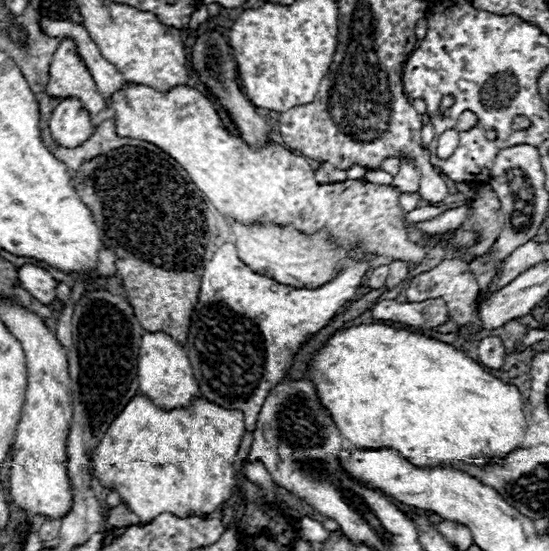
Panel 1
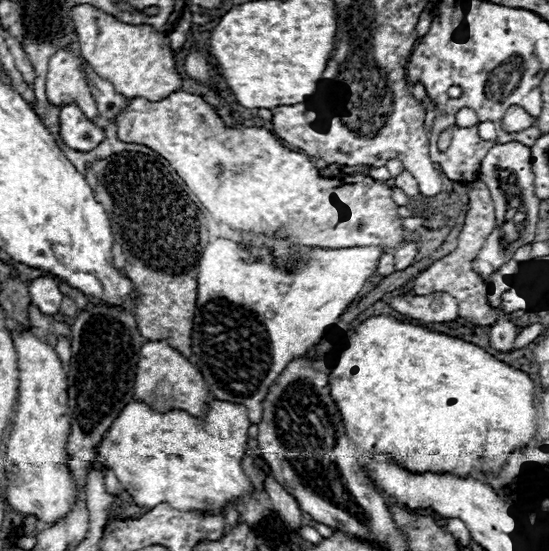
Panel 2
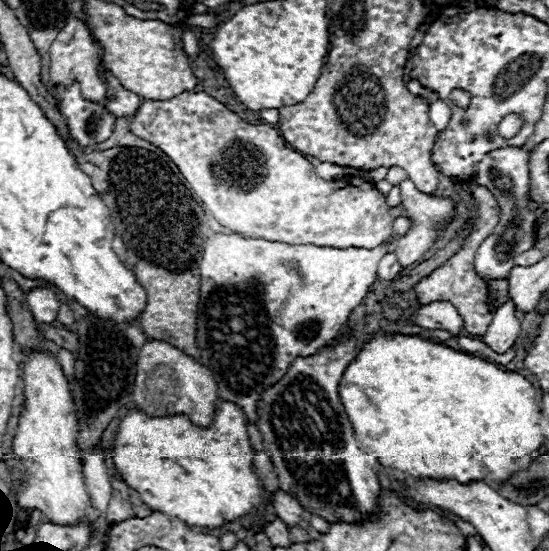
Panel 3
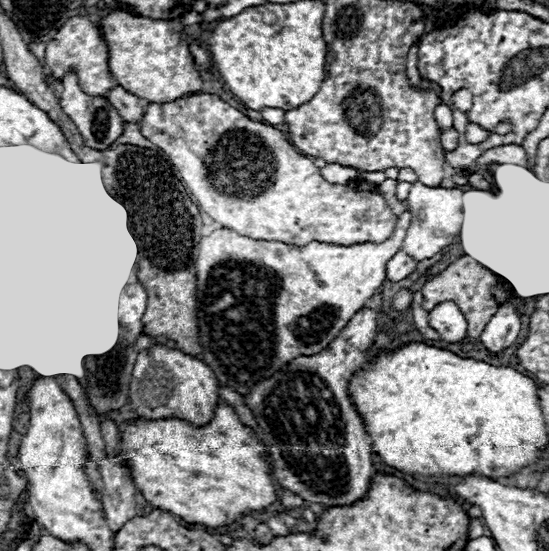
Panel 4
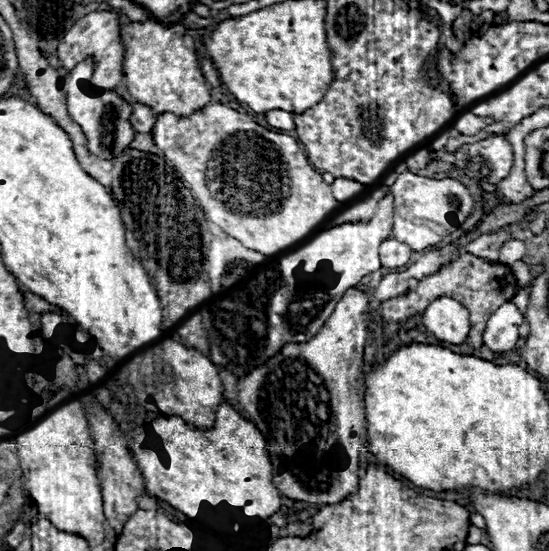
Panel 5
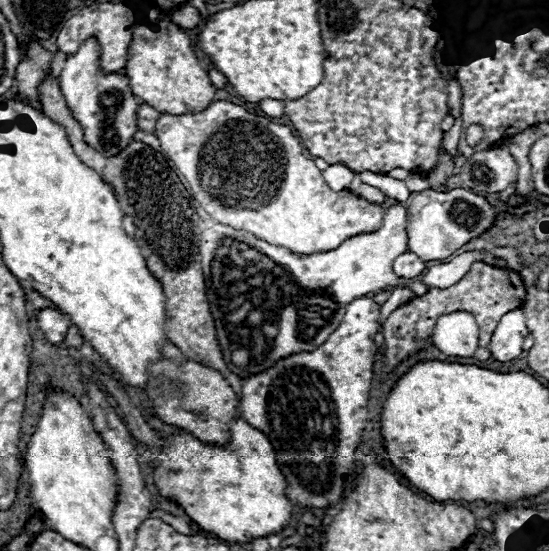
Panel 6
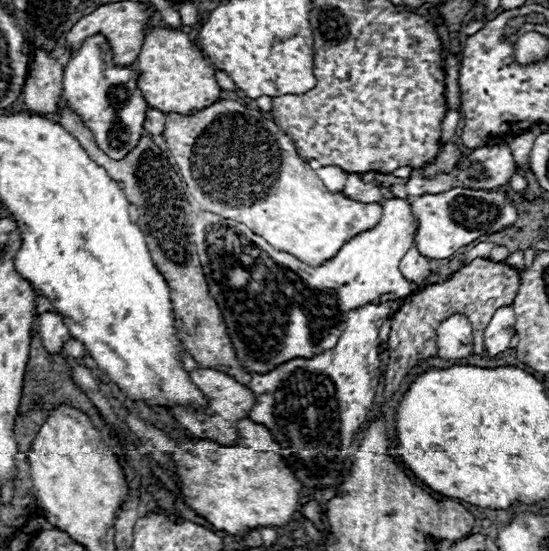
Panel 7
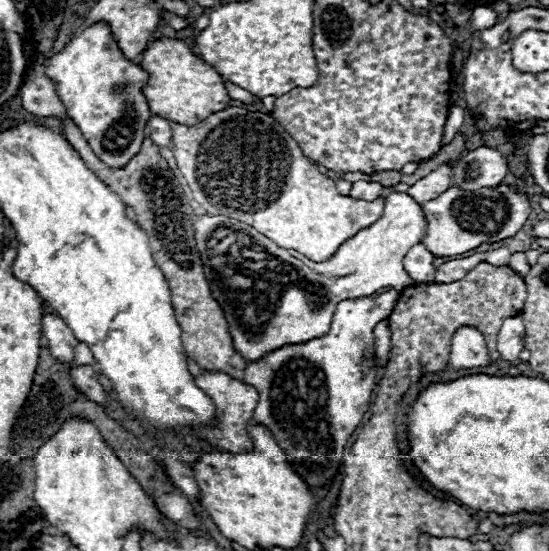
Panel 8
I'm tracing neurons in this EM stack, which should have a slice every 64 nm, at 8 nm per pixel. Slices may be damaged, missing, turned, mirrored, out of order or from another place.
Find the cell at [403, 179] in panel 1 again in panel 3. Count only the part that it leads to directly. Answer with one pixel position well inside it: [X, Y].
[428, 214]

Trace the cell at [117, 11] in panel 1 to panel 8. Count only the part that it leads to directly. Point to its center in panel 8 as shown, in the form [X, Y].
[181, 86]

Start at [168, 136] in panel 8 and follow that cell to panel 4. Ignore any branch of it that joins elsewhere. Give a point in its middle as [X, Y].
[132, 108]

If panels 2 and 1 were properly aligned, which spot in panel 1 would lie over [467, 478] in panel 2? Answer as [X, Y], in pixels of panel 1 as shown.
[471, 482]

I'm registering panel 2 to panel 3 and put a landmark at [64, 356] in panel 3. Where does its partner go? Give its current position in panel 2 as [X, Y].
[67, 355]

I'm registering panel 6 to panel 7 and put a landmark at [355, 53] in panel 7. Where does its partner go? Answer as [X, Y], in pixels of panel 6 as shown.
[360, 48]

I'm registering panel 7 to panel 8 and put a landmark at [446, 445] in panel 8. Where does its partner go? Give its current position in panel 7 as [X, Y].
[443, 442]

